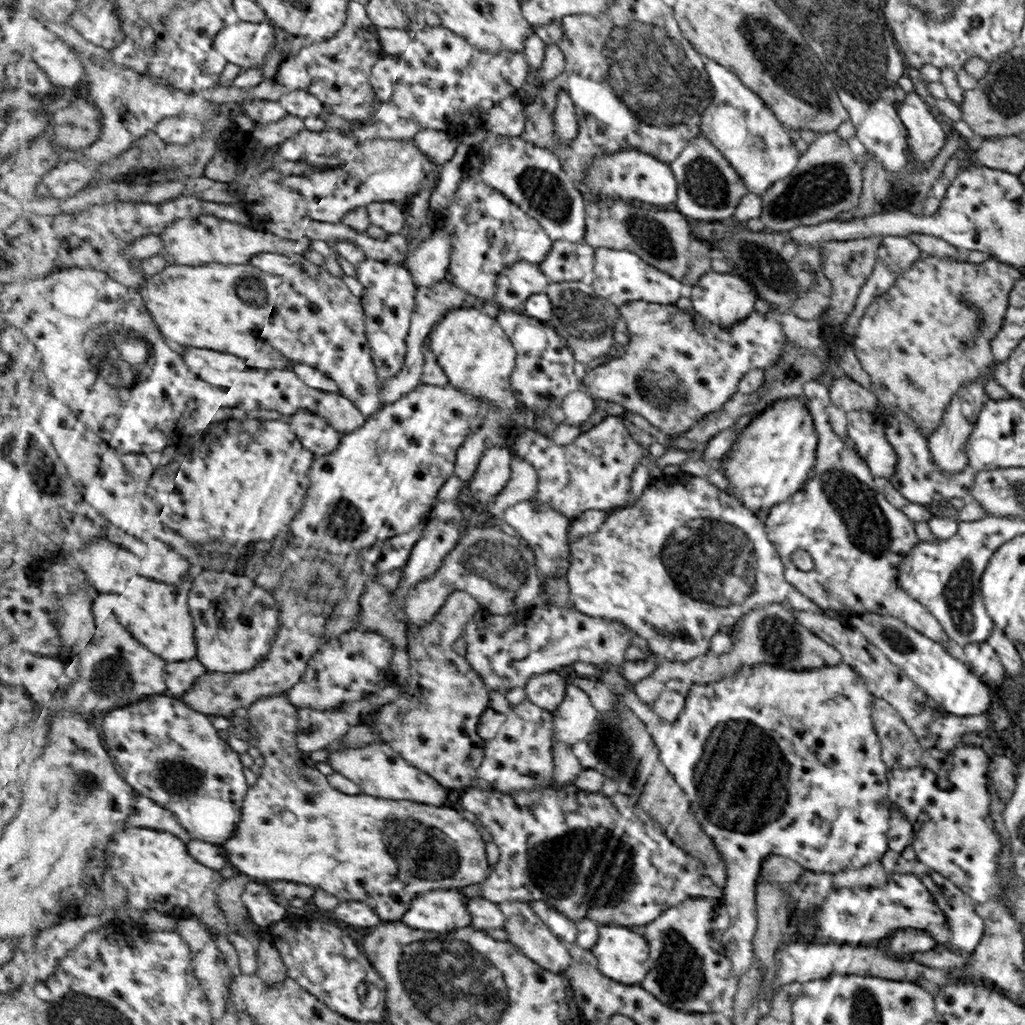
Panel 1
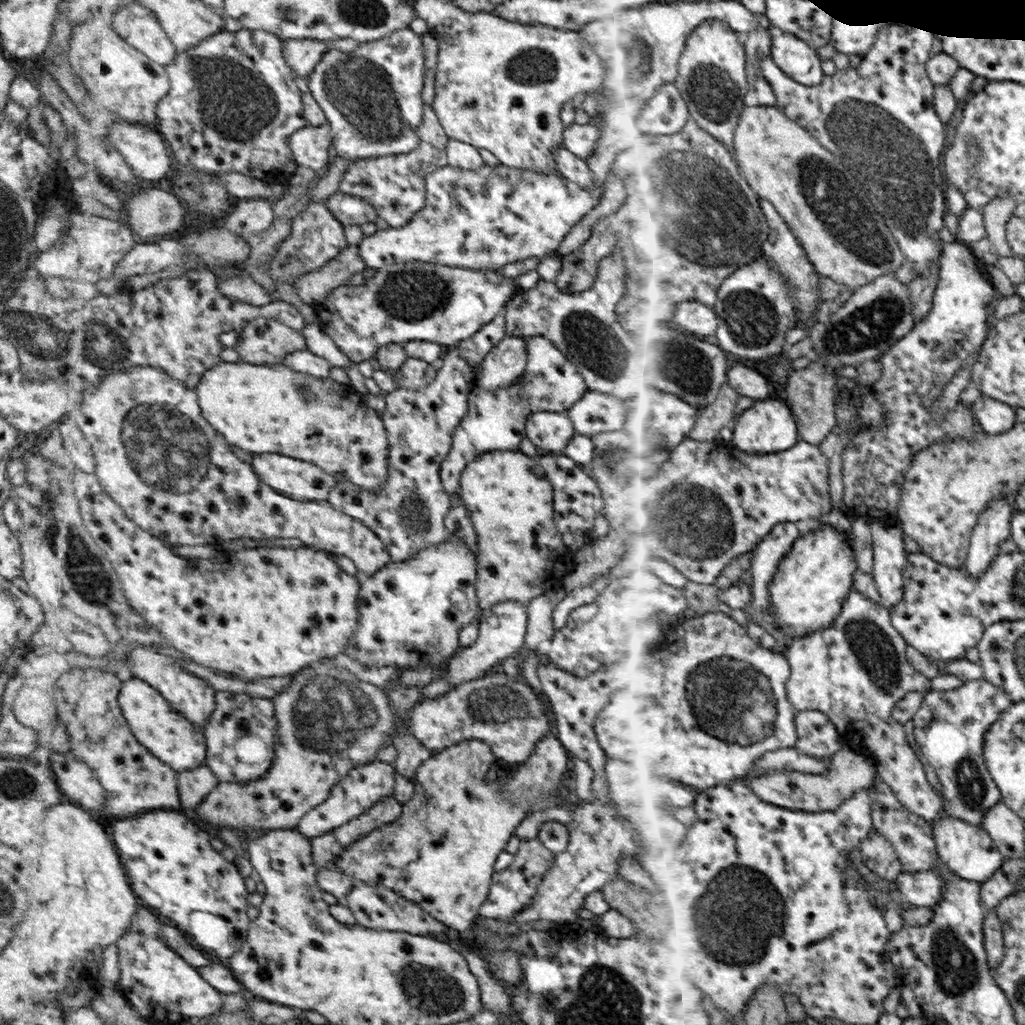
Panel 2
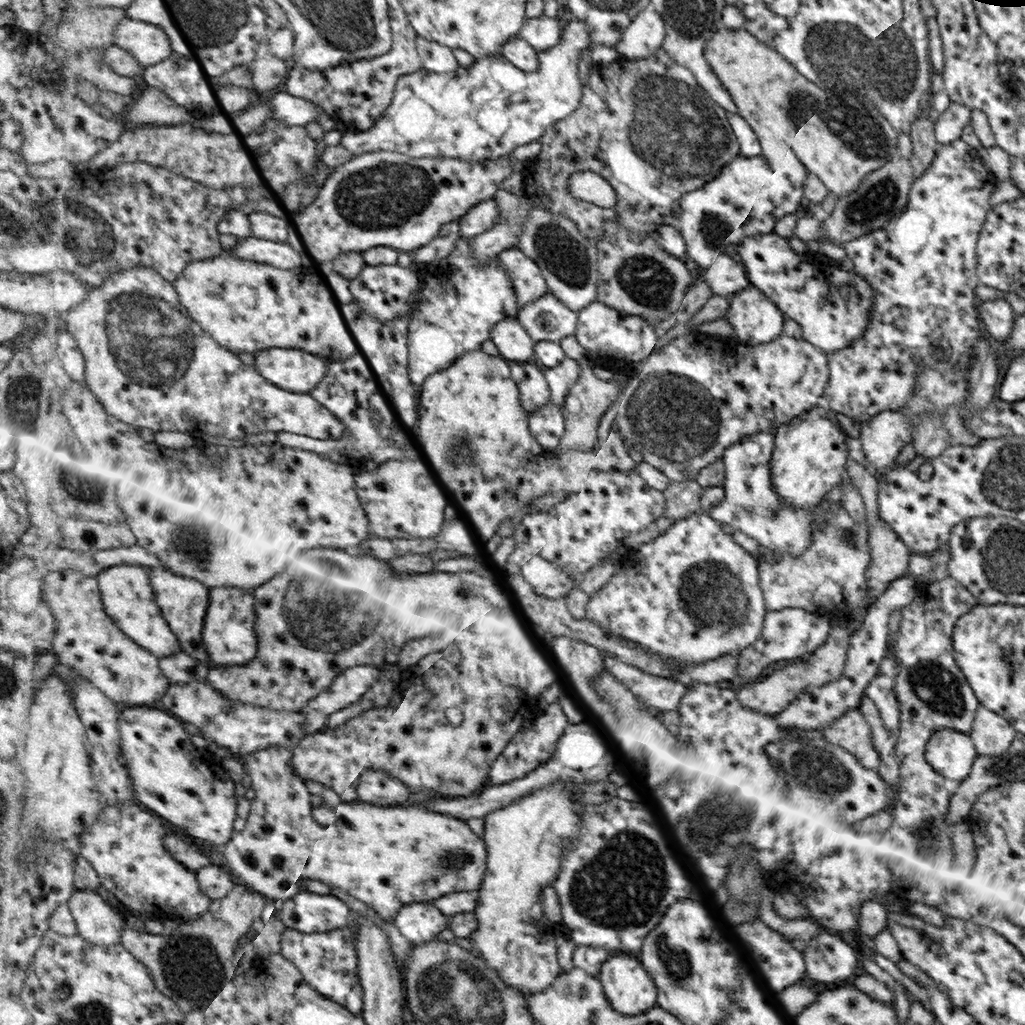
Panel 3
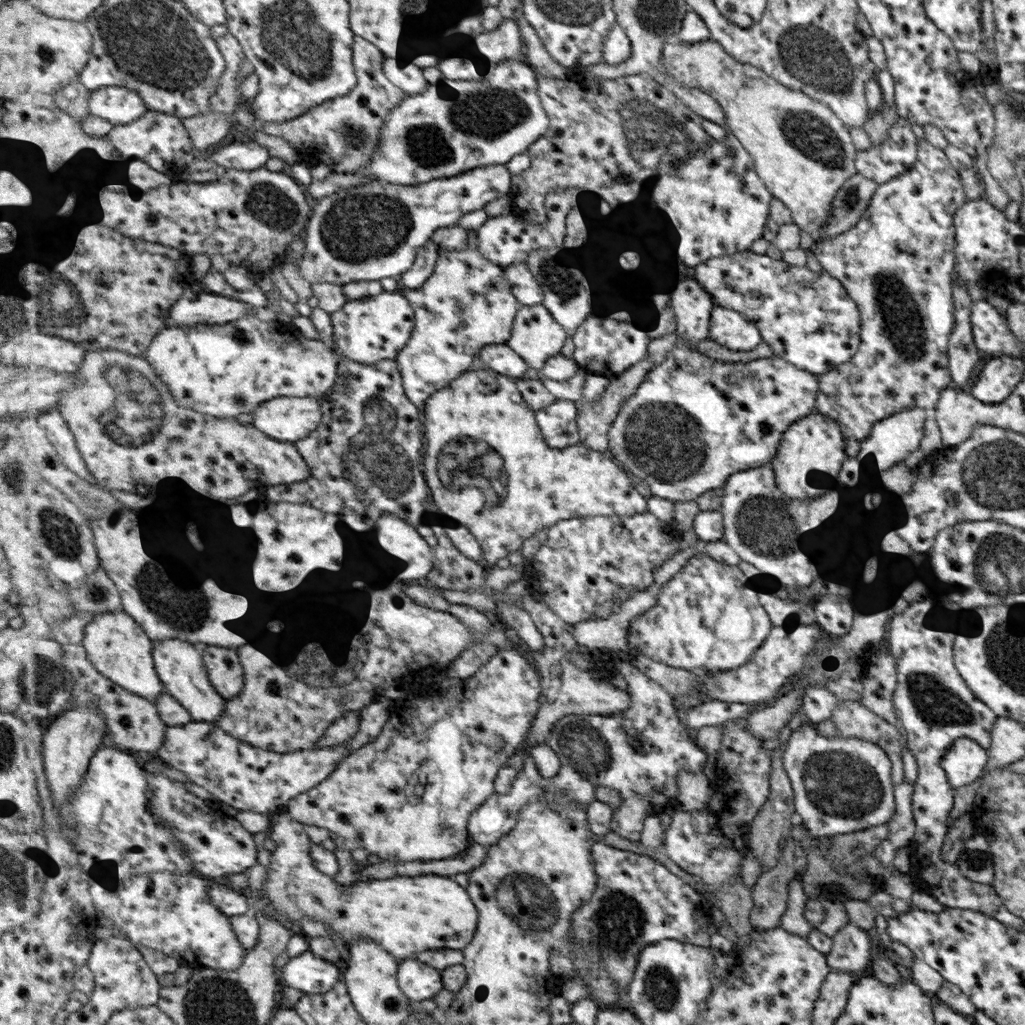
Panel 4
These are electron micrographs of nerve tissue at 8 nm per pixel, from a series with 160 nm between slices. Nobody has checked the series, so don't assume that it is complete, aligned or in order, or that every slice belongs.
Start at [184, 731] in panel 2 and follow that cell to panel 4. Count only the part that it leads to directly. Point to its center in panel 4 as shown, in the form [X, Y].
[121, 649]

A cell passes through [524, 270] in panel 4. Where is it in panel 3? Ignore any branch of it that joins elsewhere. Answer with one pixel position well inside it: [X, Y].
[529, 282]

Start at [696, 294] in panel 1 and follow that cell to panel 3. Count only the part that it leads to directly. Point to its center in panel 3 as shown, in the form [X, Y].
[755, 321]

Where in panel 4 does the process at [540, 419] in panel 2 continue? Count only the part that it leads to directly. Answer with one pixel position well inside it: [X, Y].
[503, 359]

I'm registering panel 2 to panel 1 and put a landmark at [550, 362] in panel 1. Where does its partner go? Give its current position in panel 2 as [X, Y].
[582, 506]

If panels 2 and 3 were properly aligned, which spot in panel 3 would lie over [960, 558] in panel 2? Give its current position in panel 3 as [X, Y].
[943, 454]

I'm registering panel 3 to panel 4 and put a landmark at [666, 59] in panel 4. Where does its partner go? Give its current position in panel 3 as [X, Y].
[700, 54]

